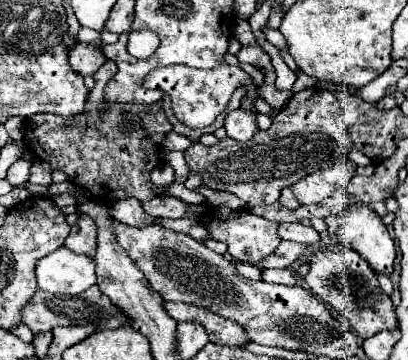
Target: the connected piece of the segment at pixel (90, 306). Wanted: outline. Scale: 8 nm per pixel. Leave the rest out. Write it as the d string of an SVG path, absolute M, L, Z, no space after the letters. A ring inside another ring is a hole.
M92 285L88 291L66 297L66 295L52 295L46 291L36 291L30 303L22 309L22 323L36 335L40 331L52 331L54 327L68 327L68 325L94 325L100 329L118 329L130 325L128 315L124 315L104 293L100 293L98 285Z

